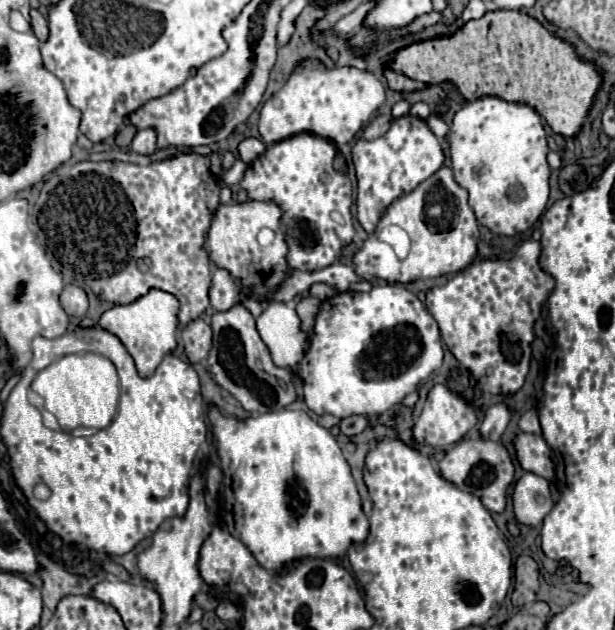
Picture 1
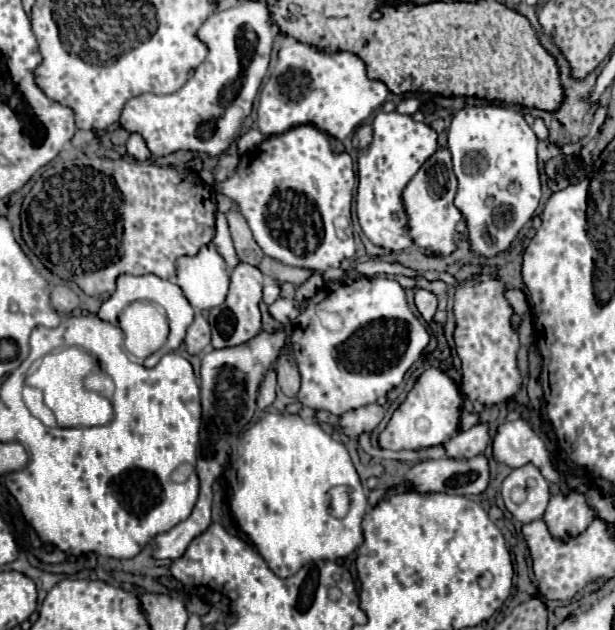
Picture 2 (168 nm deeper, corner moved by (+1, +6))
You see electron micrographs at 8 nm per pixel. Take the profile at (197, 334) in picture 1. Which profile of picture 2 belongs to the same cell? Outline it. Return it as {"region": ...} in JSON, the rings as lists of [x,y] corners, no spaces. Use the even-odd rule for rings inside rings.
{"region":[[[195,314],[195,320],[187,328],[185,336],[185,346],[189,354],[201,354],[211,342],[211,332],[209,332],[209,322],[205,320],[203,314]]]}

